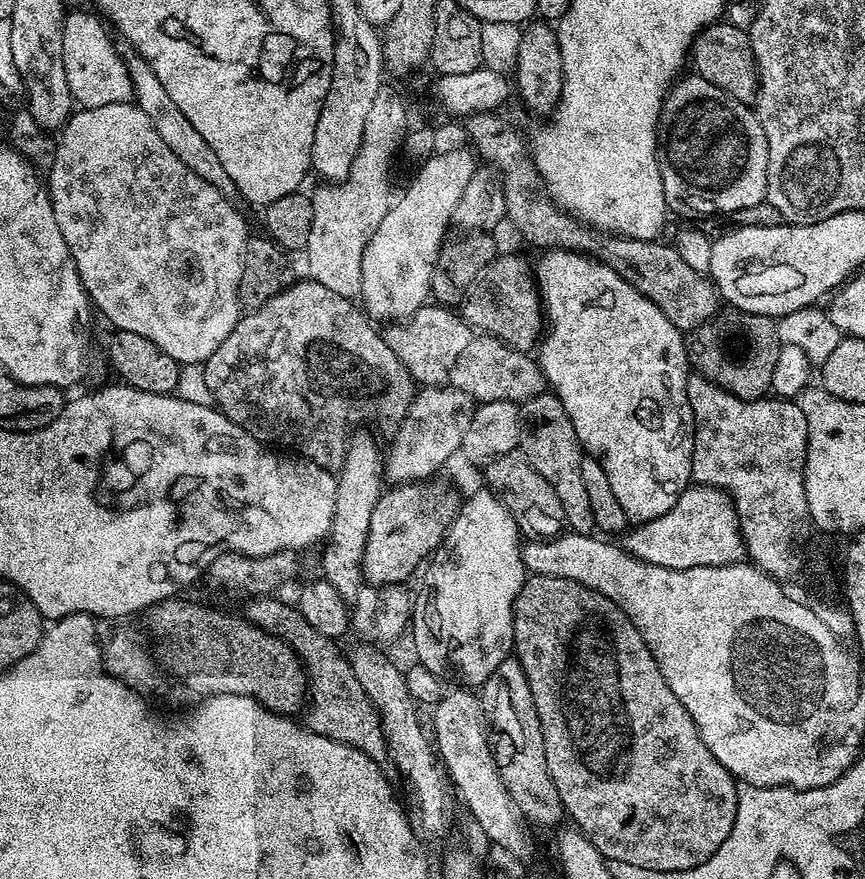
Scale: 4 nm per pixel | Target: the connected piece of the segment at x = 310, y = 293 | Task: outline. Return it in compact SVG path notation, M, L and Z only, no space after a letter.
M311 278L303 279L297 279L289 284L288 287L282 289L274 298L270 298L270 302L266 302L258 310L244 312L234 326L234 330L230 330L230 335L226 337L226 342L222 342L222 346L218 346L218 350L214 350L214 354L210 354L210 358L204 361L202 367L206 374L206 386L210 386L210 394L215 407L219 408L220 413L226 418L230 418L230 422L245 428L255 440L260 441L265 446L281 444L284 450L291 450L297 457L314 462L318 466L329 470L338 470L344 465L346 450L348 449L350 439L348 424L371 426L377 433L396 433L400 428L400 423L408 416L410 406L416 398L418 385L406 370L406 366L398 358L398 354L394 354L394 350L390 350L390 346L386 346L384 337L378 331L377 325L357 305L356 309L352 305L354 303L351 299L335 293L329 287L320 285L316 280Z

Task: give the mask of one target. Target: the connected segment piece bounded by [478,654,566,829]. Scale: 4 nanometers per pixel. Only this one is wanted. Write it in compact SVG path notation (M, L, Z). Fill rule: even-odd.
M508 655L498 666L498 670L494 670L490 678L486 678L478 695L484 703L488 722L494 733L492 753L496 756L496 765L516 809L529 825L537 829L554 827L560 819L565 819L566 813L562 798L558 798L558 786L554 786L554 778L550 778L550 770L546 766L542 726L538 722L538 710L534 706L530 682L526 682L522 662L515 655Z

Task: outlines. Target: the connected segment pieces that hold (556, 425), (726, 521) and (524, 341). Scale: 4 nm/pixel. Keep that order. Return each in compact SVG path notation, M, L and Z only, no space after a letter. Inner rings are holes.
M551 391L539 392L534 398L520 404L520 448L526 454L530 466L550 482L562 510L566 510L566 525L571 531L592 534L597 531L594 514L590 507L590 498L586 485L582 482L582 458L585 453L574 434L574 422L566 414L566 406Z
M693 483L662 514L645 524L636 524L622 536L622 547L634 558L670 570L698 566L726 566L745 559L746 549L732 500L720 488Z
M497 255L472 281L463 301L462 319L478 332L496 336L520 352L531 353L546 327L544 306L533 269L520 256Z

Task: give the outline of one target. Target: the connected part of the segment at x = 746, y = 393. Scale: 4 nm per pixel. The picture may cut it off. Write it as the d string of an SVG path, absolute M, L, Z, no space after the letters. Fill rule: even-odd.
M731 306L717 311L715 316L691 329L686 336L691 367L712 384L743 400L758 400L769 395L780 346L773 317L741 312Z

